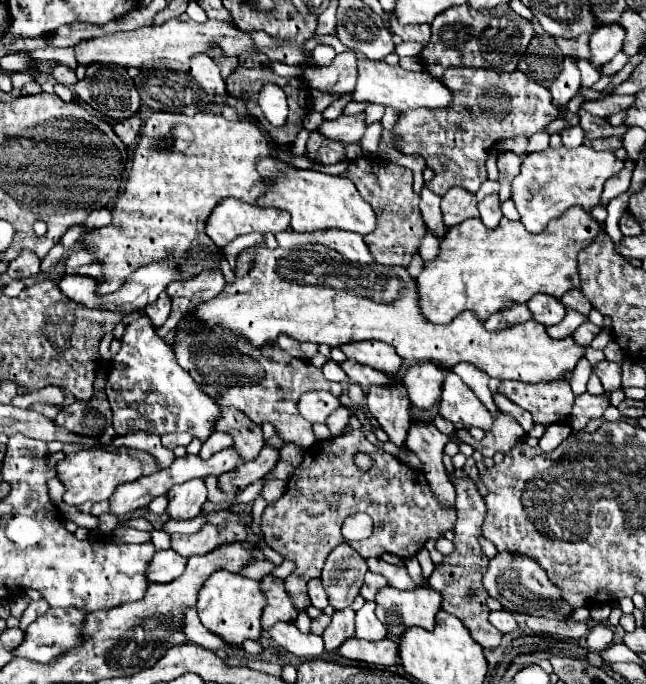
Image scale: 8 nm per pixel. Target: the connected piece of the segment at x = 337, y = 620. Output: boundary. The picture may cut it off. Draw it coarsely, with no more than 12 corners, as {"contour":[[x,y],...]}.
{"contour":[[335,611],[323,631],[325,651],[355,637],[355,611]]}

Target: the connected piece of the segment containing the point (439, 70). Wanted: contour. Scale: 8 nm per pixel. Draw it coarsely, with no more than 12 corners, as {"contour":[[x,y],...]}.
{"contour":[[509,5],[451,7],[419,59],[515,71],[533,25]]}

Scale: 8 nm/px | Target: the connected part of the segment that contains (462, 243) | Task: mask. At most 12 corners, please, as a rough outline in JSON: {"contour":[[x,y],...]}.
{"contour":[[569,209],[537,235],[505,217],[449,229],[417,277],[445,325],[581,283],[603,223]]}

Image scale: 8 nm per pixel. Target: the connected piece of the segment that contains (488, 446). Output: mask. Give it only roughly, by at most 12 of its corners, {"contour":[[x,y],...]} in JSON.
{"contour":[[501,413],[481,441],[459,433],[463,443],[493,457],[507,453],[525,435],[513,417]]}

